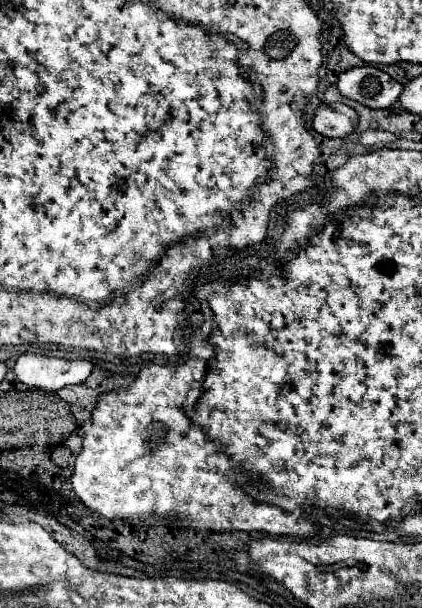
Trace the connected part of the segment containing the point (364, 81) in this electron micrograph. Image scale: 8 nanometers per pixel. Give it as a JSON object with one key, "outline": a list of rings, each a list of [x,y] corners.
{"outline":[[[375,66],[349,68],[341,72],[337,88],[343,96],[357,100],[373,110],[389,108],[403,92],[403,84]]]}

